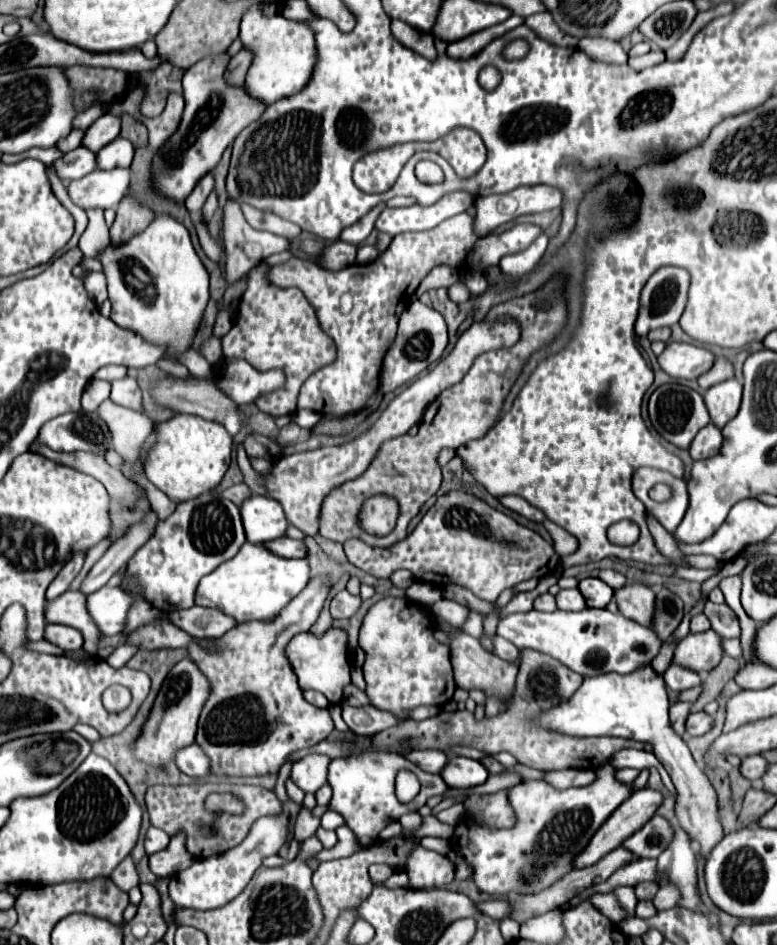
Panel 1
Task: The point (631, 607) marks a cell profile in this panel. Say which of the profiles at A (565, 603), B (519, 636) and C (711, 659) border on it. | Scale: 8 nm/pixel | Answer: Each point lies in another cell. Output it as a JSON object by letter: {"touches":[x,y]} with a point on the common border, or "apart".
{"A":"apart","B":{"touches":[634,620]},"C":"apart"}

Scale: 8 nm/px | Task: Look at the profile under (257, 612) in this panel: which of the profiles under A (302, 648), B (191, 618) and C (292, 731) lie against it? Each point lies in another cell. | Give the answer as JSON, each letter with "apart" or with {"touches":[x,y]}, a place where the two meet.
{"A":"apart","B":{"touches":[219,610]},"C":{"touches":[281,610]}}

